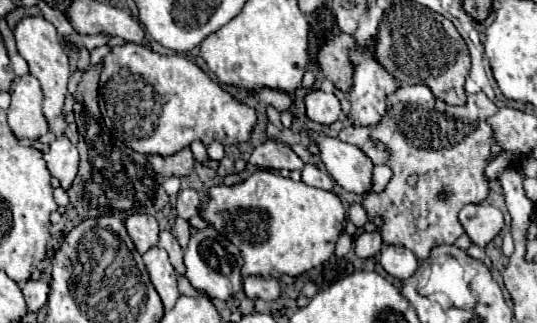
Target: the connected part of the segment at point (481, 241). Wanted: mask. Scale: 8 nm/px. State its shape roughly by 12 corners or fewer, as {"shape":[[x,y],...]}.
{"shape":[[467,204],[461,226],[477,246],[503,228],[503,214],[491,204]]}

